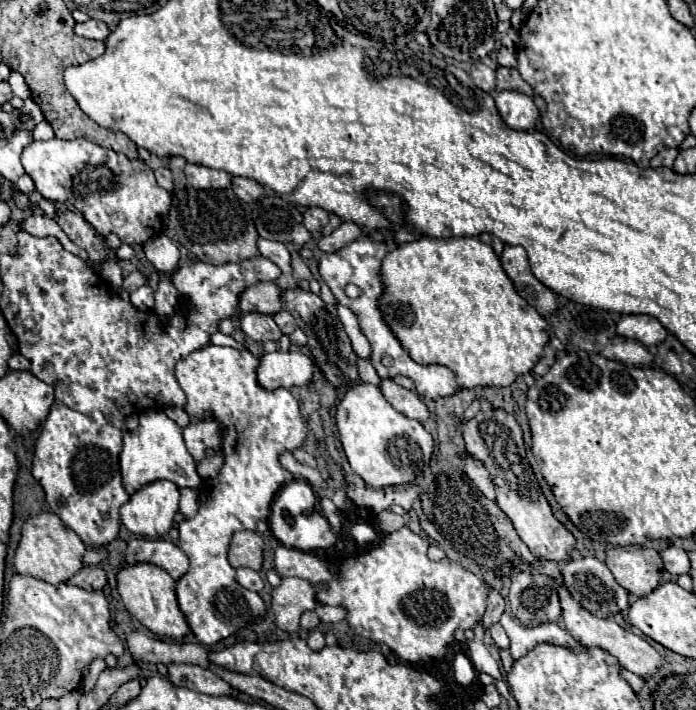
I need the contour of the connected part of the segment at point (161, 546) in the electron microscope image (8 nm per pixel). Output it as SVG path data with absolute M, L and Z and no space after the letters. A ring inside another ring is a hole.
M135 538L131 540L131 544L127 544L125 562L127 564L137 564L137 562L157 564L165 568L173 580L179 580L189 568L189 560L185 552L169 540Z

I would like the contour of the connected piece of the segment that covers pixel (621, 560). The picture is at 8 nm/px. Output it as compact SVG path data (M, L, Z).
M611 548L607 550L605 562L615 580L635 596L653 592L661 582L663 562L653 548Z

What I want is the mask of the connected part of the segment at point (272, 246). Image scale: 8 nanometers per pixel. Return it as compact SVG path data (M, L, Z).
M259 238L259 252L261 256L269 258L271 262L275 262L283 274L291 272L291 256L289 256L289 250L281 244L281 242L273 242L273 240L265 240L265 238Z

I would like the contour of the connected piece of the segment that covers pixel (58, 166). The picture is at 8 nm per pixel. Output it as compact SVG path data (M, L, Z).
M87 138L31 142L23 150L21 162L43 198L51 202L77 202L75 206L101 236L115 232L125 244L143 244L155 236L163 224L161 218L171 206L171 194L157 186L153 170L145 162L127 160L123 154Z

